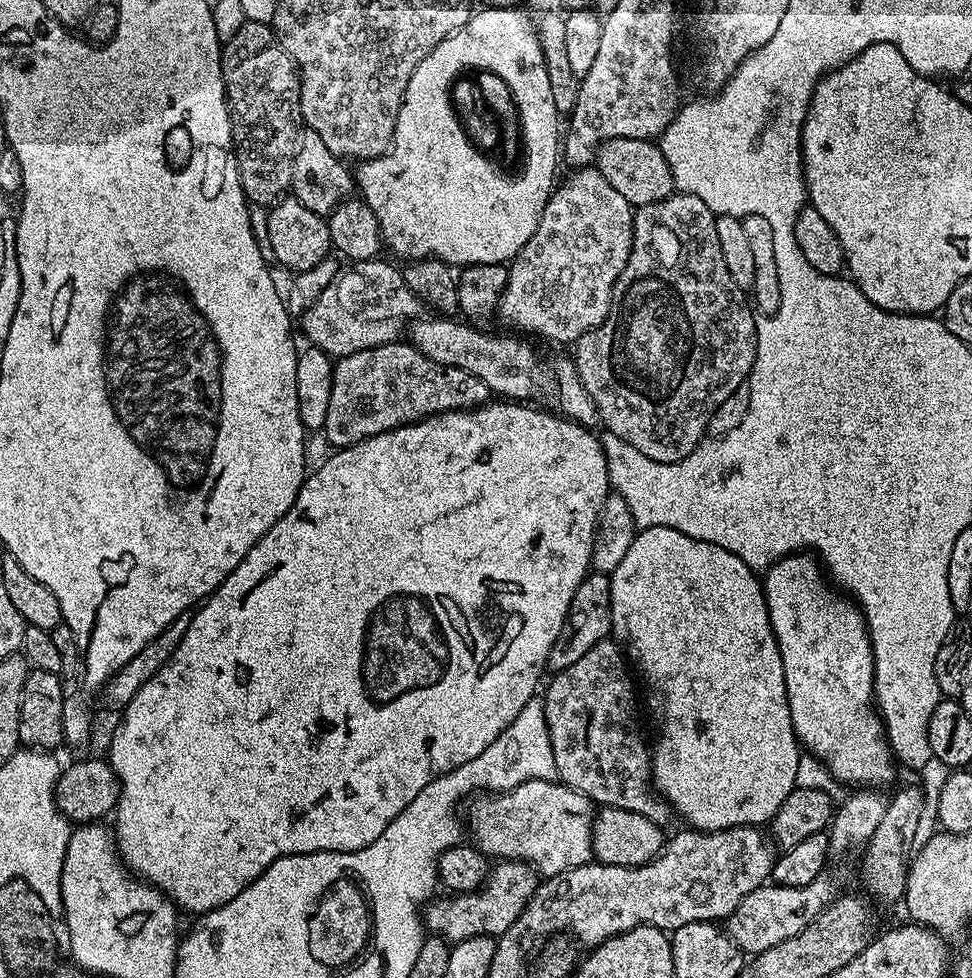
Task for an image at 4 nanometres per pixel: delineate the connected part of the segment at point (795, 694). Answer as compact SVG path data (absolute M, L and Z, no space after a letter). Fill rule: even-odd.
M812 554L783 556L766 569L762 583L770 626L782 654L782 674L786 674L790 718L803 751L827 766L828 773L841 785L856 784L852 786L863 786L868 790L883 789L883 784L890 783L896 772L892 769L894 757L884 734L884 722L874 707L872 643L860 605L830 586L822 575L817 557Z

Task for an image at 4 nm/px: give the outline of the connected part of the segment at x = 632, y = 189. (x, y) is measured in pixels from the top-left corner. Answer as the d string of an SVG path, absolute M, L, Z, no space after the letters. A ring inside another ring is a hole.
M629 136L610 138L596 149L594 166L602 174L602 178L606 178L606 182L610 182L610 186L614 186L614 190L618 190L622 198L626 198L626 202L632 205L633 209L662 202L673 195L676 187L659 143L651 139L639 140Z

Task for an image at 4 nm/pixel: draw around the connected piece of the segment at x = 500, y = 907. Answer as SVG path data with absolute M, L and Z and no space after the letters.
M523 860L499 861L491 869L488 879L484 881L484 886L479 892L452 894L447 897L449 900L433 899L423 909L423 927L431 935L439 936L441 940L449 942L475 936L498 938L515 922L518 914L522 914L526 902L534 894L537 883L537 873Z

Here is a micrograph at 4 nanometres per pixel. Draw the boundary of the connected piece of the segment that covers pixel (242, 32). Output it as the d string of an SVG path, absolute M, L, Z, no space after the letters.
M248 18L234 38L222 44L220 50L222 82L228 99L228 113L232 123L232 146L236 150L236 165L240 185L249 205L271 206L291 189L294 174L296 145L300 142L300 74L296 63L278 42L271 23Z

